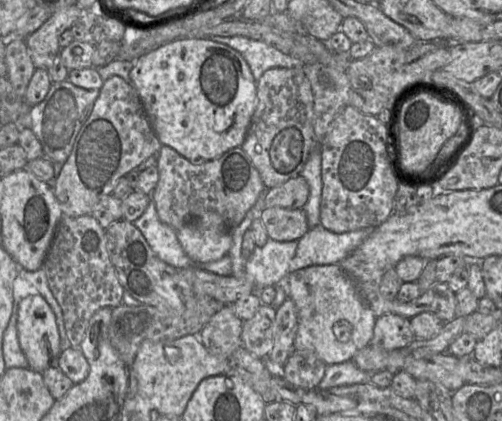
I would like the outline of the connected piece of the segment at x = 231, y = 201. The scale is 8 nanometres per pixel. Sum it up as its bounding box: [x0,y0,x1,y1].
[151,145,267,231]

